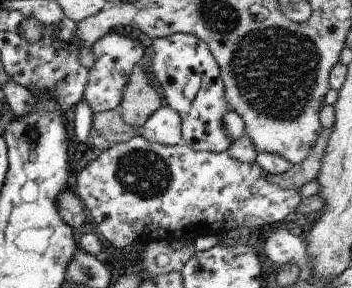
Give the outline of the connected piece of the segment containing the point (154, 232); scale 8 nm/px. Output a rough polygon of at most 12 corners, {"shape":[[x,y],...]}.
{"shape":[[134,137],[74,192],[118,250],[255,232],[301,188],[256,160]]}

